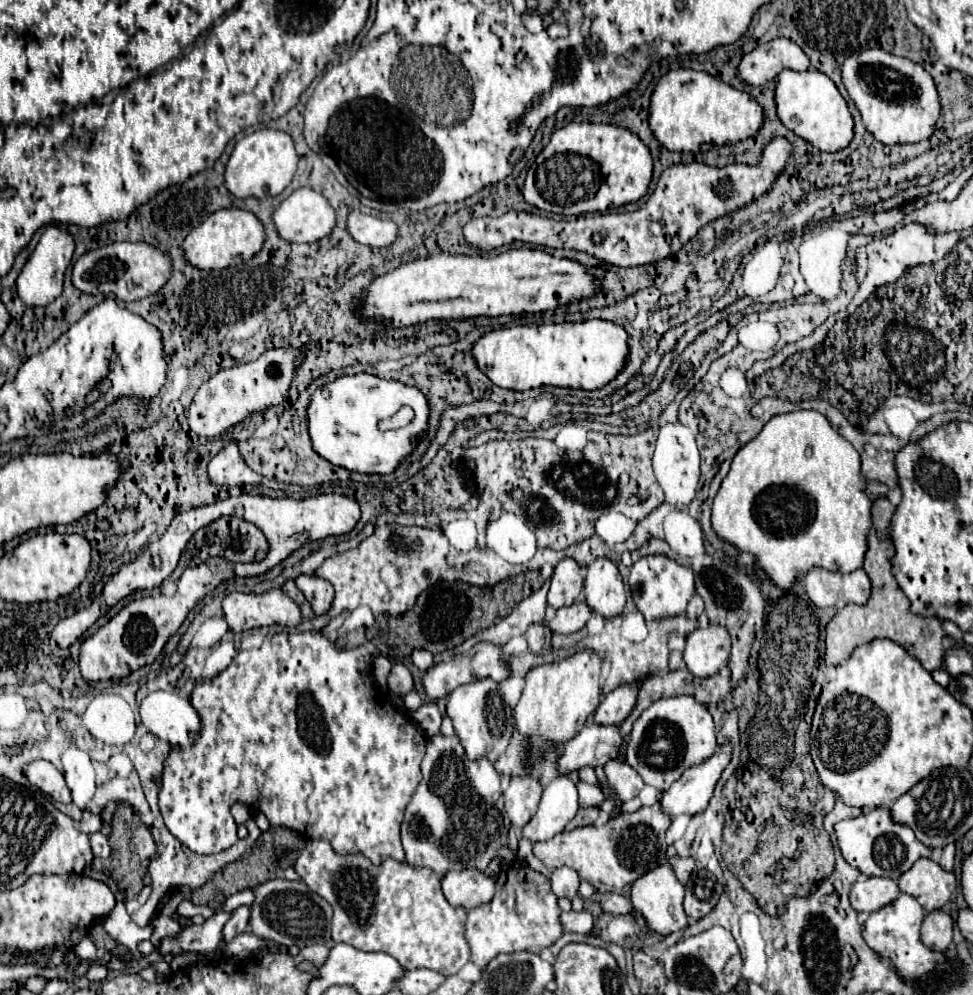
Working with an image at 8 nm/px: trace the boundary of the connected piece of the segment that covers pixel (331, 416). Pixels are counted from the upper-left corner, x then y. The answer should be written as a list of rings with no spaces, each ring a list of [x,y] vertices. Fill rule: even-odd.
[[[371,374],[341,376],[317,388],[307,406],[309,436],[313,450],[335,466],[361,474],[389,474],[411,454],[427,430],[429,406],[419,388],[397,380],[383,380]],[[403,406],[411,406],[415,418],[403,428],[381,428]]]

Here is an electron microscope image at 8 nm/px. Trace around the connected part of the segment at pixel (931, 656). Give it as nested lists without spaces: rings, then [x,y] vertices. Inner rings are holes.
[[[879,496],[873,500],[873,508],[871,508],[871,530],[867,534],[867,556],[863,562],[863,570],[867,572],[869,580],[871,580],[871,600],[865,606],[857,606],[857,604],[847,604],[845,608],[841,608],[831,622],[827,624],[827,636],[825,636],[825,664],[841,664],[843,660],[847,660],[851,656],[851,652],[865,642],[877,640],[877,638],[889,638],[895,640],[899,646],[907,648],[907,652],[911,652],[911,656],[915,656],[923,668],[927,668],[927,672],[933,672],[937,668],[941,668],[941,660],[943,660],[943,630],[941,630],[941,622],[937,618],[921,618],[917,614],[913,614],[909,610],[909,600],[905,598],[905,594],[899,590],[893,574],[891,574],[891,556],[893,556],[893,544],[889,542],[887,530],[889,530],[889,522],[893,516],[895,508],[893,504]],[[929,622],[933,628],[933,634],[929,636],[929,640],[921,634],[921,626]]]

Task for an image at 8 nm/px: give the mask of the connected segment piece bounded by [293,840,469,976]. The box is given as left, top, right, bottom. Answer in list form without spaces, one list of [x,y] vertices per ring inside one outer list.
[[[309,840],[293,868],[301,882],[333,906],[333,942],[347,942],[365,952],[385,952],[399,960],[405,970],[429,968],[443,976],[457,974],[469,962],[469,944],[465,940],[467,912],[463,906],[451,906],[445,900],[439,876],[435,876],[431,868],[411,868],[407,862],[397,862],[393,858],[387,858],[377,866],[363,854],[337,854],[327,840]]]

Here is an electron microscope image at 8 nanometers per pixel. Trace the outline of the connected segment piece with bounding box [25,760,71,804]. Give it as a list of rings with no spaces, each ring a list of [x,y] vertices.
[[[35,760],[27,766],[25,776],[29,782],[57,802],[71,802],[71,792],[63,774],[47,760]]]

